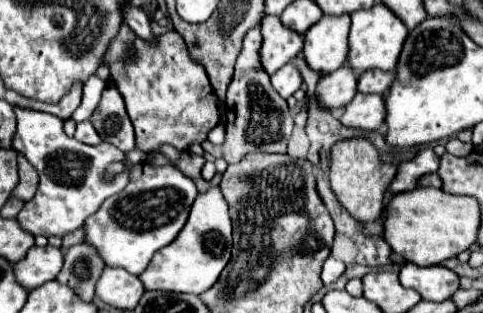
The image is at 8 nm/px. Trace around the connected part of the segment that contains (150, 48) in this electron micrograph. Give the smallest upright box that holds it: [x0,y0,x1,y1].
[101,23,219,153]

